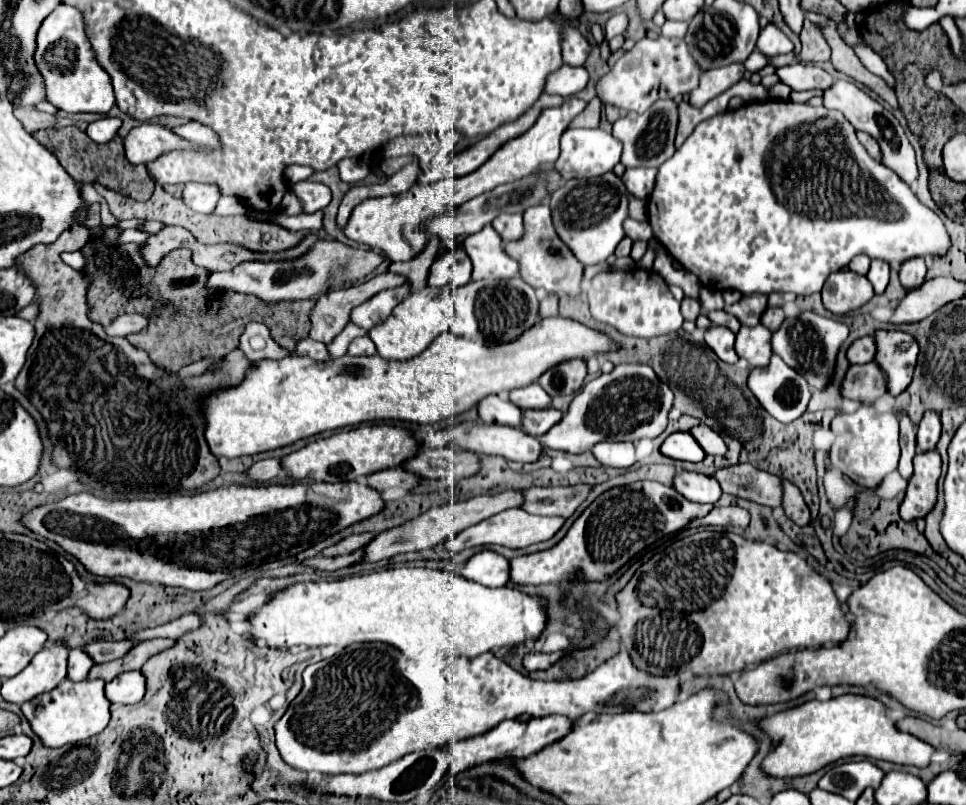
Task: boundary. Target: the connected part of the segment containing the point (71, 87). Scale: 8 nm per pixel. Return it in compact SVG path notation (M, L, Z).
M60 4L46 20L42 22L36 34L36 52L34 62L44 78L46 100L56 106L60 112L98 112L106 114L114 106L114 92L108 80L108 74L100 64L96 64L94 54L84 32L84 20L76 8Z

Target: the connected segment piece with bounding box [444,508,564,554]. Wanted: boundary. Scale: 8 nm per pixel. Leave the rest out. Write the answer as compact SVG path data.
M508 508L496 516L490 516L488 520L482 520L480 524L474 524L472 528L466 528L464 532L460 532L460 536L454 536L452 540L444 542L444 548L452 554L462 552L464 548L474 548L474 546L490 546L490 544L498 544L498 546L506 546L506 548L526 548L530 544L536 542L544 542L550 540L564 524L564 518L556 518L556 516L532 516L520 508Z

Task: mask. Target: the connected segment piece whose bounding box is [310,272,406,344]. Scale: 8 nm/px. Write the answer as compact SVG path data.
M386 272L386 274L372 278L370 282L362 284L362 286L352 286L346 290L336 290L336 292L328 292L328 294L320 296L316 306L310 312L310 322L312 322L310 338L330 344L350 322L352 308L360 306L362 302L366 302L380 290L400 286L404 282L406 282L404 276Z

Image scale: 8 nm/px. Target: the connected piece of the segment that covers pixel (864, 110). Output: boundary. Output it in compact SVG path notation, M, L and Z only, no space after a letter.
M836 80L828 92L824 92L824 108L828 110L838 110L846 116L846 120L856 128L868 132L878 144L882 152L882 164L888 166L892 172L896 172L908 186L918 178L918 168L916 168L916 156L914 148L910 146L902 126L898 120L892 116L892 112L886 112L882 104L878 104L874 98L870 98L866 92L862 92L854 82L850 80Z

